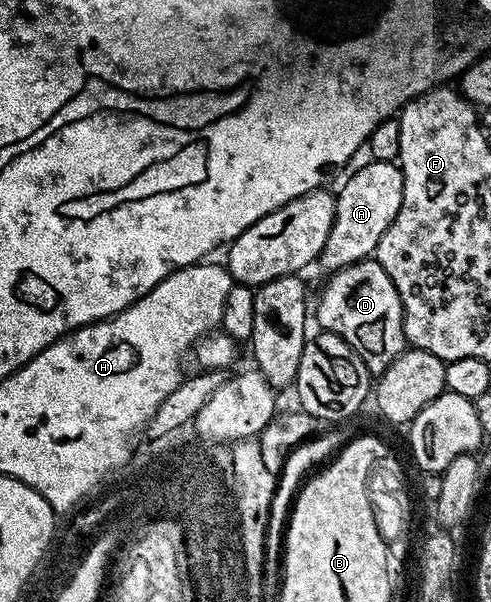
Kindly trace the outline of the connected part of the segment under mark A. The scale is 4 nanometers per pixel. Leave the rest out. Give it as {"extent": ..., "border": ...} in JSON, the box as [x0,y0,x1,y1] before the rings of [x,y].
{"extent":[317,160,404,274],"border":[[[370,160],[359,172],[352,173],[342,193],[337,193],[336,218],[328,234],[328,242],[324,242],[324,250],[317,258],[317,267],[322,267],[326,274],[333,274],[341,268],[373,257],[377,253],[380,238],[384,238],[396,214],[400,214],[403,198],[404,178],[397,163]]]}

